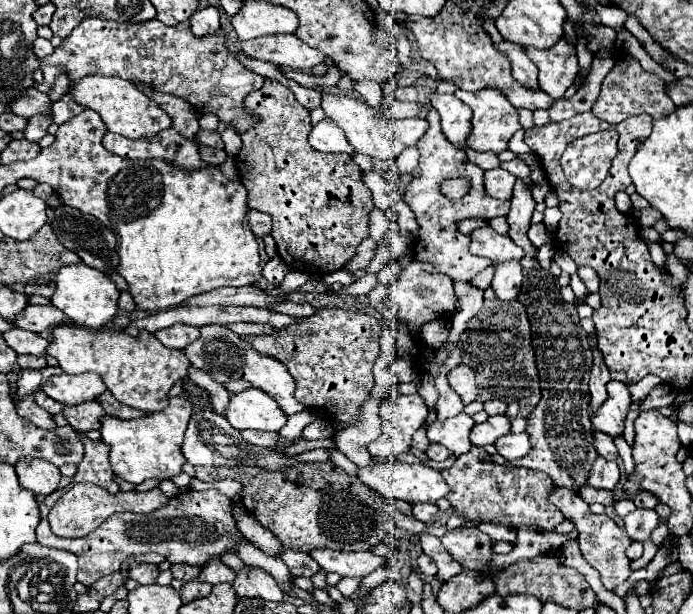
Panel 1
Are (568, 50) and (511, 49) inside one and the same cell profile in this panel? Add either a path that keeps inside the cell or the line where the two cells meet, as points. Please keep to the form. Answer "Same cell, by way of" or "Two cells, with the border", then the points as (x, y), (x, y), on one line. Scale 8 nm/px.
Two cells, with the border (525, 48), (527, 57), (530, 57), (530, 60), (536, 65), (536, 68), (538, 69), (538, 82), (540, 90)

